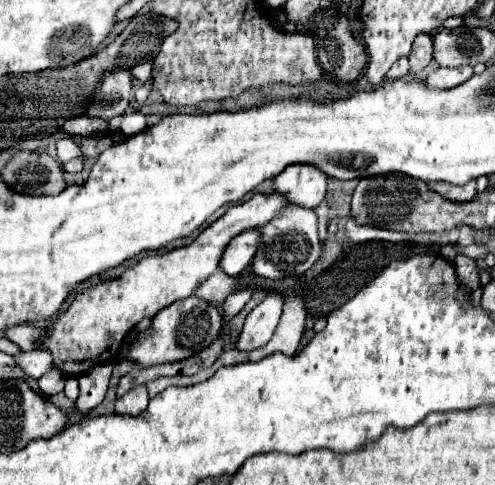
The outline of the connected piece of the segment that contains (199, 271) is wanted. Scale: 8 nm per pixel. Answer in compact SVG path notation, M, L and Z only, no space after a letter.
M254 194L248 202L232 206L224 216L206 226L190 244L170 252L144 256L120 278L78 292L68 310L44 328L46 338L38 342L38 348L52 352L52 368L60 370L64 376L80 376L98 364L112 362L122 348L122 340L142 318L152 318L162 308L192 296L198 284L220 268L220 256L232 236L270 222L286 206L288 202L280 194Z

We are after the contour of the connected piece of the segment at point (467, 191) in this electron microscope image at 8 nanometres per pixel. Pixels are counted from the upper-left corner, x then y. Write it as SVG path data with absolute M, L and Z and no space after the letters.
M476 180L464 184L464 186L454 186L454 184L428 184L428 188L432 188L434 192L438 192L440 196L444 196L446 200L452 202L468 202L472 200L478 192L476 192Z

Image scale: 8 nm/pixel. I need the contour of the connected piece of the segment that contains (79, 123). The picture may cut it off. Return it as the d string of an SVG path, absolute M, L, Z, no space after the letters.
M86 116L72 118L72 120L68 120L68 122L62 126L62 130L64 130L66 134L70 134L70 136L90 136L90 134L102 132L102 130L106 130L106 128L108 128L106 122L102 122L102 120L92 120L92 118L86 120Z

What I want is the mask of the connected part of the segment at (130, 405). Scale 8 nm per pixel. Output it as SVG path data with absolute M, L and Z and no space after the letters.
M134 386L128 394L116 400L116 414L130 414L136 416L148 406L148 390L146 386Z

